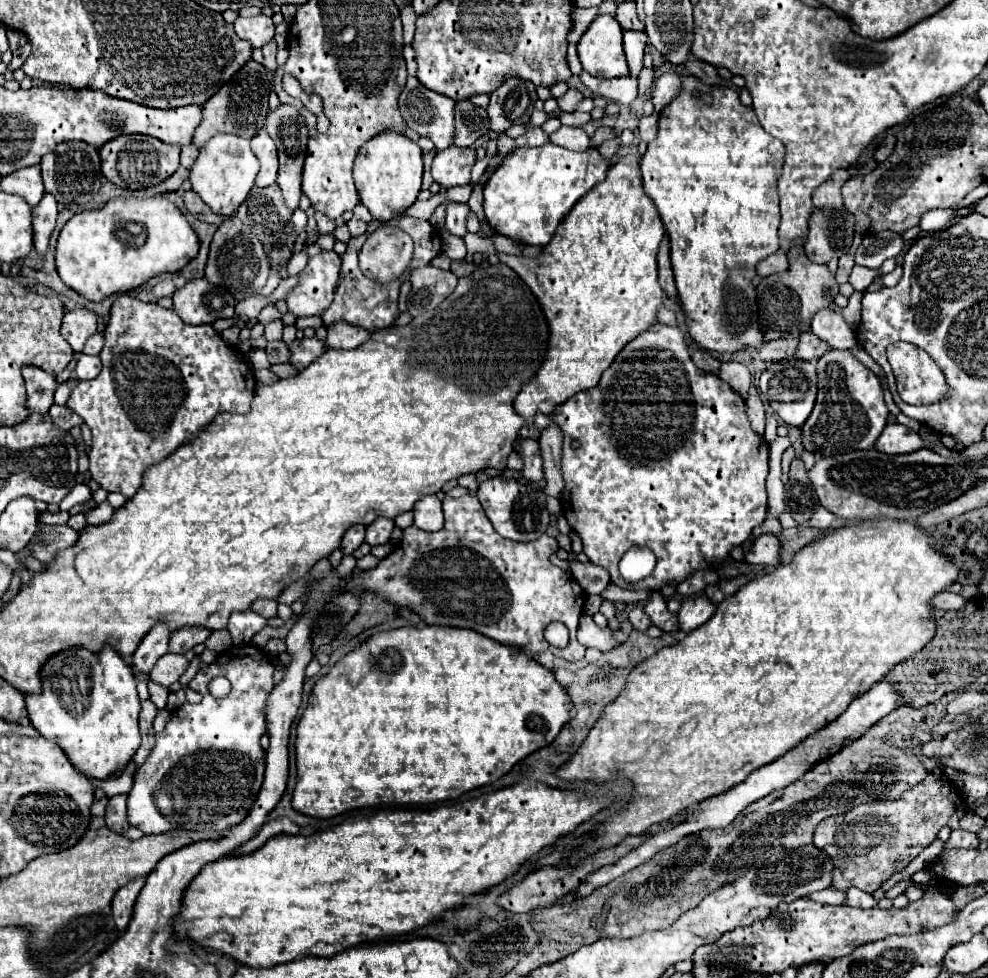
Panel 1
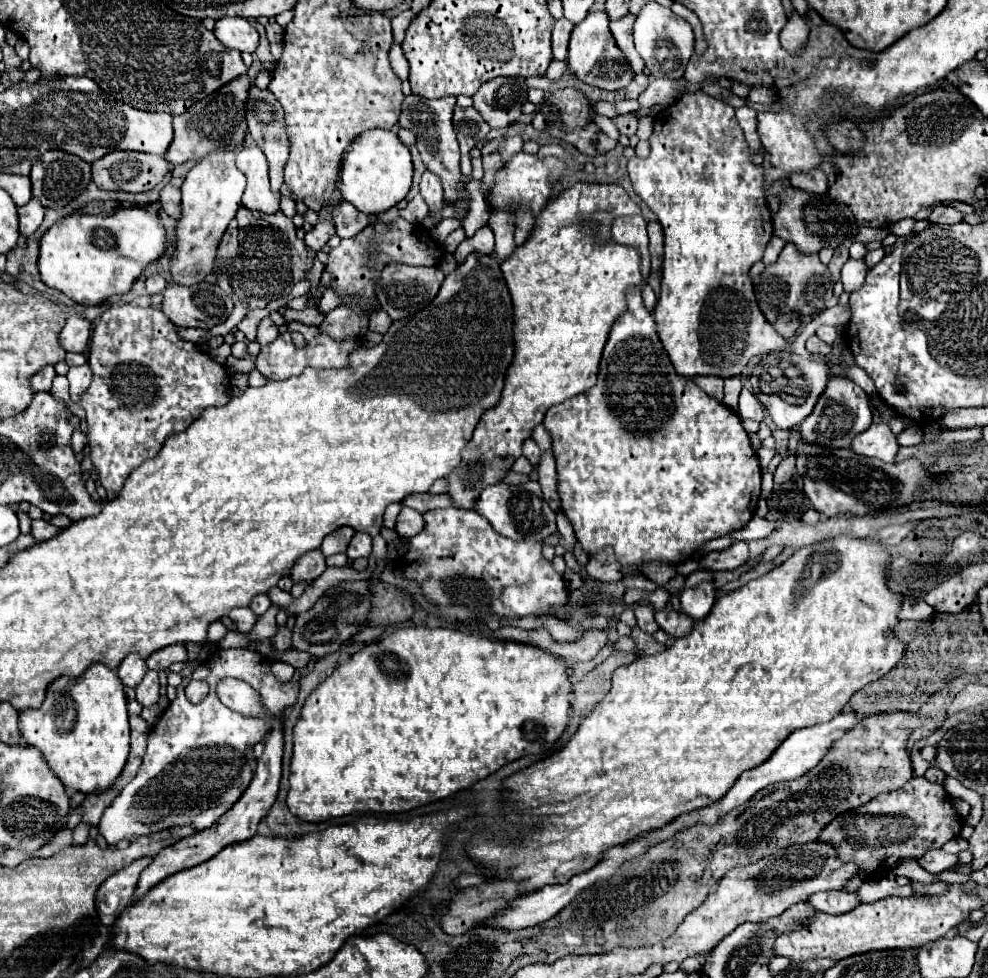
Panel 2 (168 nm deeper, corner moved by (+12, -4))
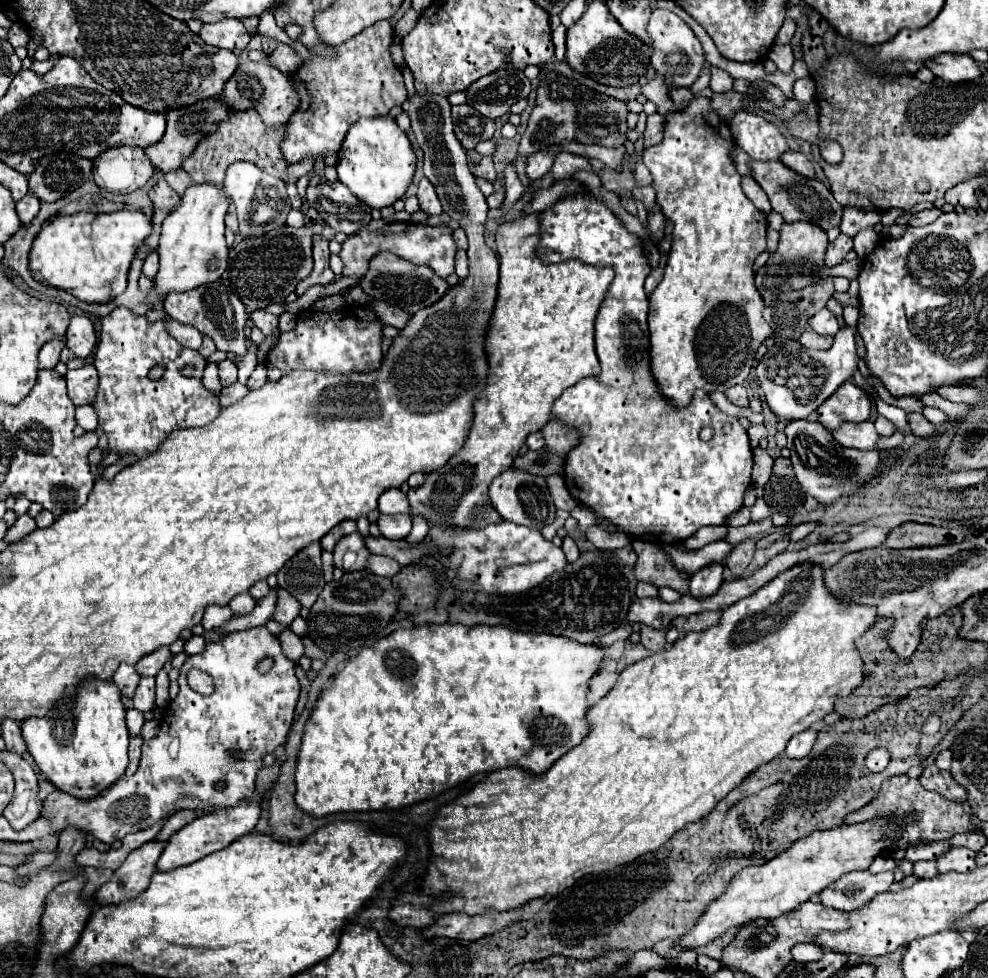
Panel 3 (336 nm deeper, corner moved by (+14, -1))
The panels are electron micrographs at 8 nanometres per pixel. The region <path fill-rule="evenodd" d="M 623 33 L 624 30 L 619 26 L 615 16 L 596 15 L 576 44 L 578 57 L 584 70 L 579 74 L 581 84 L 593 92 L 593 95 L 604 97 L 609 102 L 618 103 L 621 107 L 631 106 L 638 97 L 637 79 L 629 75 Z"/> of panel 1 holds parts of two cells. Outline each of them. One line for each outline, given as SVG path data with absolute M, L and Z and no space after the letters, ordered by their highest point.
M596 15L576 44L583 70L603 79L629 75L623 33L615 16Z
M585 70L579 74L581 84L593 92L595 96L601 96L609 102L622 106L631 106L638 97L638 82L635 77L626 75L614 79L603 79L587 73Z

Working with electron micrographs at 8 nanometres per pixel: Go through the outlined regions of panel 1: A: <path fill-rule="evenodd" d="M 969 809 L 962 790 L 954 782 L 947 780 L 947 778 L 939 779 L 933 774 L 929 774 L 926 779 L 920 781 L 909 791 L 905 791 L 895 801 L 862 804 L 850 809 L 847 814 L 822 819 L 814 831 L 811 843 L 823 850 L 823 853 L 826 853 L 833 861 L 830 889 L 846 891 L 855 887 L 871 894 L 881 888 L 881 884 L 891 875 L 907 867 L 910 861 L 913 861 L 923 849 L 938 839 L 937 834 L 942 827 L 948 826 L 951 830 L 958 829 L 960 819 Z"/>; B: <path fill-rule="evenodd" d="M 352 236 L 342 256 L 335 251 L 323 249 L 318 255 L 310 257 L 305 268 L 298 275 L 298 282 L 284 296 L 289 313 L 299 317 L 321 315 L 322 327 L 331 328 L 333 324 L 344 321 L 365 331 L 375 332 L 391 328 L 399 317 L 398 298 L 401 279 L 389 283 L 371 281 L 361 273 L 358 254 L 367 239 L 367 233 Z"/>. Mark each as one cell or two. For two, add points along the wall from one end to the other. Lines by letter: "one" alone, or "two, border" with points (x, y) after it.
A: one
B: two, border (341, 256), (339, 276), (332, 301), (320, 314)

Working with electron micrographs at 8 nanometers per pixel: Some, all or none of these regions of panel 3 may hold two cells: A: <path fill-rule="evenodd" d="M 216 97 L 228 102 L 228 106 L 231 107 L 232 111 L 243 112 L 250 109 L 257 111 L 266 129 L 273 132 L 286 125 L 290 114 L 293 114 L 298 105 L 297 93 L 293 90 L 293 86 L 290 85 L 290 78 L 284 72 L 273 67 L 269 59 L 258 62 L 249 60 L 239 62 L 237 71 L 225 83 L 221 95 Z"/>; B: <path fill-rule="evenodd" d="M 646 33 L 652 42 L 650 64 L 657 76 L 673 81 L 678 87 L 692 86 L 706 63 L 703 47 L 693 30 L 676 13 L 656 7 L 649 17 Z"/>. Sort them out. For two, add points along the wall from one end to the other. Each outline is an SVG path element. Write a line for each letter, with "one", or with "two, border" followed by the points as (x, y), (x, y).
A: one
B: one

